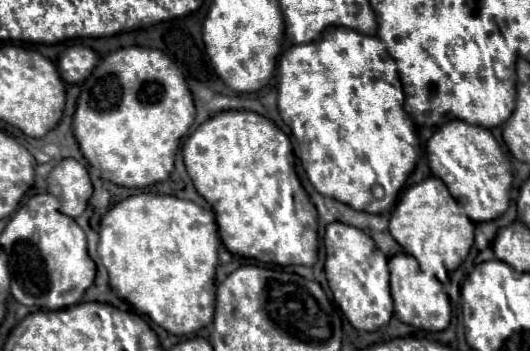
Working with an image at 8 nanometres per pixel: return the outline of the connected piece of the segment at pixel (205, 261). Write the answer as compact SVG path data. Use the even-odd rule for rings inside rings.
M140 193L114 205L100 223L98 255L108 269L110 287L138 313L148 315L156 325L174 335L190 335L206 327L214 317L218 225L214 213L174 195Z

